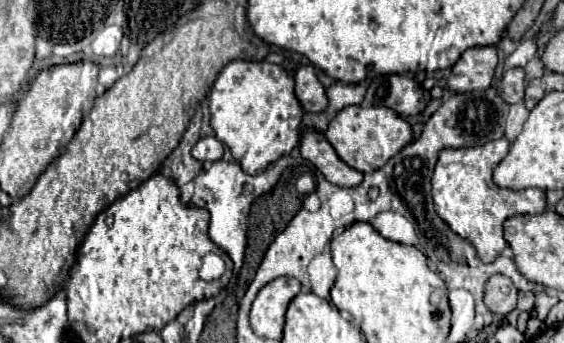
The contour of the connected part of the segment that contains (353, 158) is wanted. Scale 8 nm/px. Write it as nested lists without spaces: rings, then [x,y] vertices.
[[[351,105],[341,109],[331,119],[325,137],[349,167],[361,173],[371,173],[381,169],[391,157],[395,157],[405,145],[409,145],[413,141],[413,131],[411,125],[401,115],[389,111],[387,107]]]

